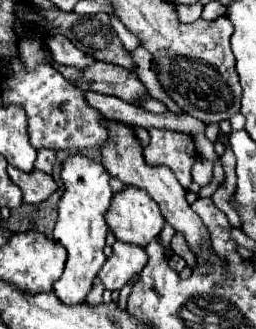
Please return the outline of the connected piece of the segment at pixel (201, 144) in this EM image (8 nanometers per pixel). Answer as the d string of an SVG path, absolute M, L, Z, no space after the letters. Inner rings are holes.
M192 135L194 137L194 143L196 143L196 149L198 149L198 153L202 155L202 157L206 157L208 161L212 161L212 163L216 163L220 157L216 155L216 151L214 151L214 143L212 141L208 141L204 135Z

